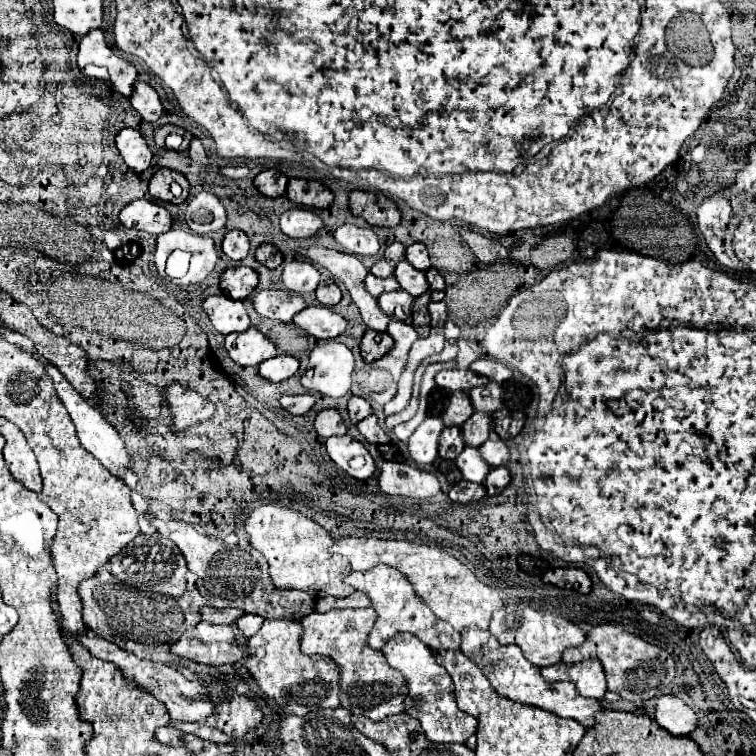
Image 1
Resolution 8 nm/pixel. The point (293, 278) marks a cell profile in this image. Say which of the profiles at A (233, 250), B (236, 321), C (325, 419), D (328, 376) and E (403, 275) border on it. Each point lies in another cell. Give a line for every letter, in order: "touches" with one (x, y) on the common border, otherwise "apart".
A: apart
B: apart
C: apart
D: apart
E: apart

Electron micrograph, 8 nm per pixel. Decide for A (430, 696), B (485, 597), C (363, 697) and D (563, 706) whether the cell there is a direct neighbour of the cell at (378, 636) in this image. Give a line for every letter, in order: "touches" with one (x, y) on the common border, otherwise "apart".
A: touches (411, 634)
B: touches (414, 592)
C: touches (371, 631)
D: touches (460, 640)

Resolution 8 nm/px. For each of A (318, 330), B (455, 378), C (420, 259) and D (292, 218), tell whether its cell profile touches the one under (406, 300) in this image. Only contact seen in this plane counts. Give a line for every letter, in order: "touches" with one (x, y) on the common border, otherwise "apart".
A: apart
B: apart
C: apart
D: apart

